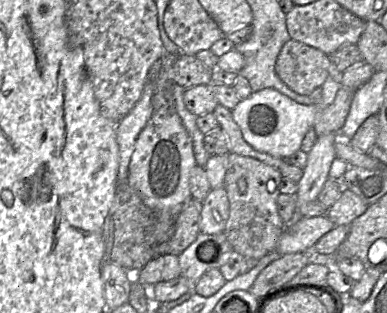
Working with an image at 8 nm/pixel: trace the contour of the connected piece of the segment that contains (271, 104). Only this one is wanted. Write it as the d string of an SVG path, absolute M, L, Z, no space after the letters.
M332 66L332 74L325 80L322 85L322 102L319 105L303 105L292 100L288 96L280 93L276 89L266 88L257 92L252 92L252 94L242 99L235 107L232 109L232 115L235 122L239 125L243 137L246 142L251 145L254 149L267 153L275 158L289 158L295 152L301 149L301 145L306 133L313 128L317 118L319 117L322 110L329 106L335 99L337 92L339 91L341 85L341 74L343 72L335 72Z

